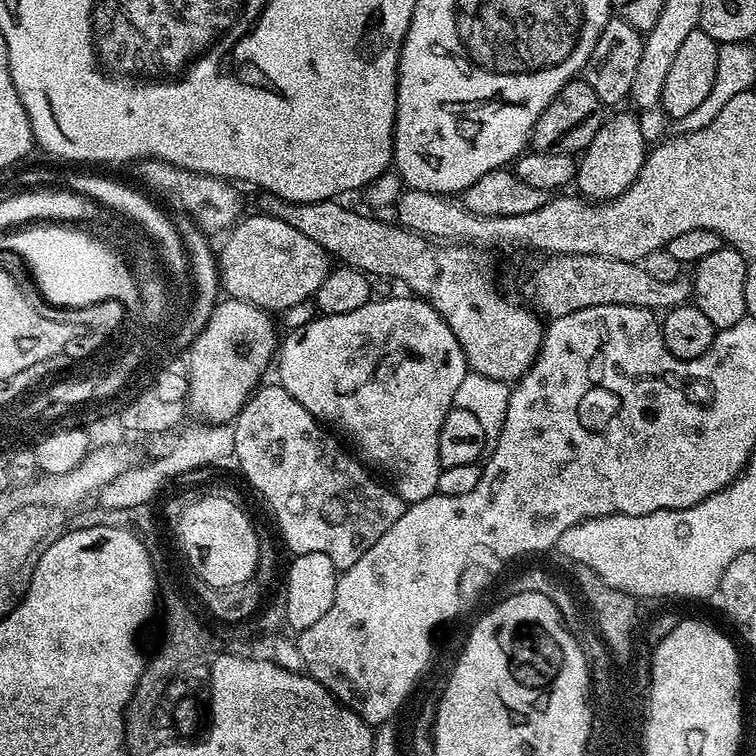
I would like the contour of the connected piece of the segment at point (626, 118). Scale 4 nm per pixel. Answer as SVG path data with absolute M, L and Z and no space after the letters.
M616 112L613 116L611 113L601 123L587 148L579 153L574 188L581 197L593 202L612 200L638 178L644 165L646 147L644 148L644 128L636 121L637 113L632 112Z

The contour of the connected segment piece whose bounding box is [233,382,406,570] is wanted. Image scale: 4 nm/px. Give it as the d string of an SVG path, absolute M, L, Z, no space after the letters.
M279 383L267 384L257 387L236 415L233 423L235 463L240 464L241 474L272 507L289 553L326 554L338 570L354 566L354 562L358 562L358 558L362 558L362 554L402 518L406 505L387 483L379 484L355 455L352 457L334 437L327 436L321 421L309 414L302 402L294 399Z

